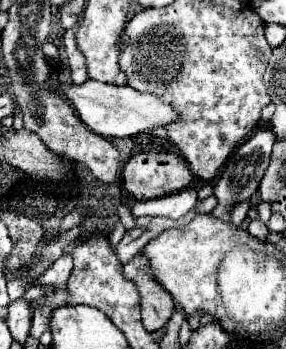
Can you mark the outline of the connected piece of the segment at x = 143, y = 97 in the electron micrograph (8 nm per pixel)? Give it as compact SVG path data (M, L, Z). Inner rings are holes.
M86 80L84 84L76 86L76 84L58 84L58 92L72 102L72 106L76 108L78 118L96 134L104 136L104 138L130 138L142 132L148 132L152 128L162 128L166 124L172 124L178 120L178 112L162 102L160 98L156 98L154 94L146 94L146 92L138 92L130 86L114 86L114 84L104 84L104 82L96 82L96 80Z

